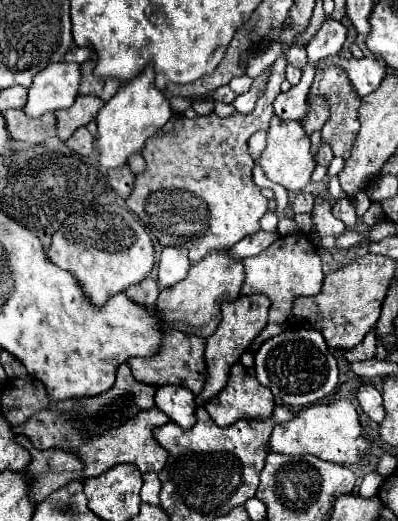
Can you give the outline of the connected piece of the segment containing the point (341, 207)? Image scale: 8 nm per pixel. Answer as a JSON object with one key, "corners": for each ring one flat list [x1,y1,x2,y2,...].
{"corners":[[341,198,341,200,337,200,337,202,333,204,331,212,333,212,333,214,335,214,347,228,353,228,355,222,357,222,355,206,353,206,353,202,351,202,349,198]]}

